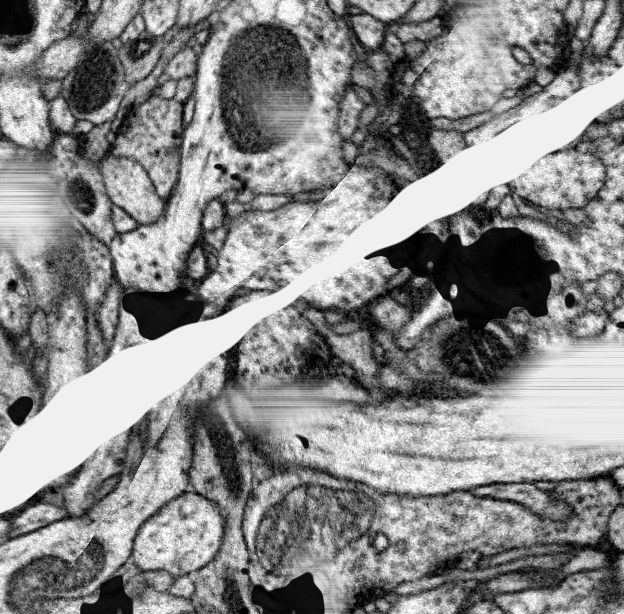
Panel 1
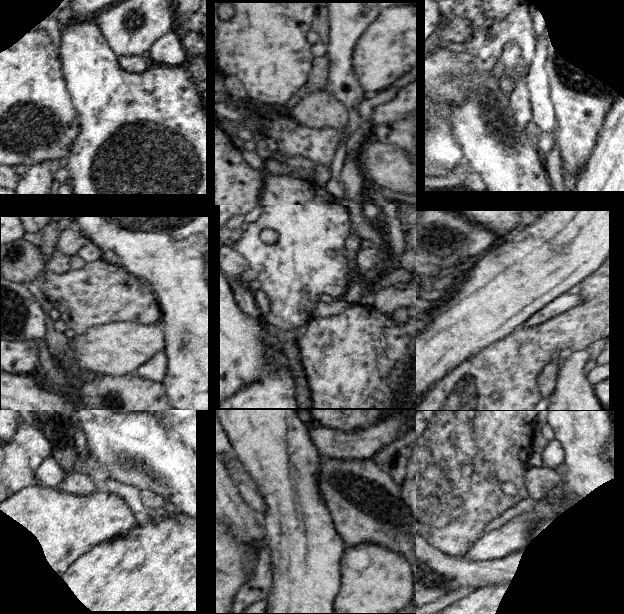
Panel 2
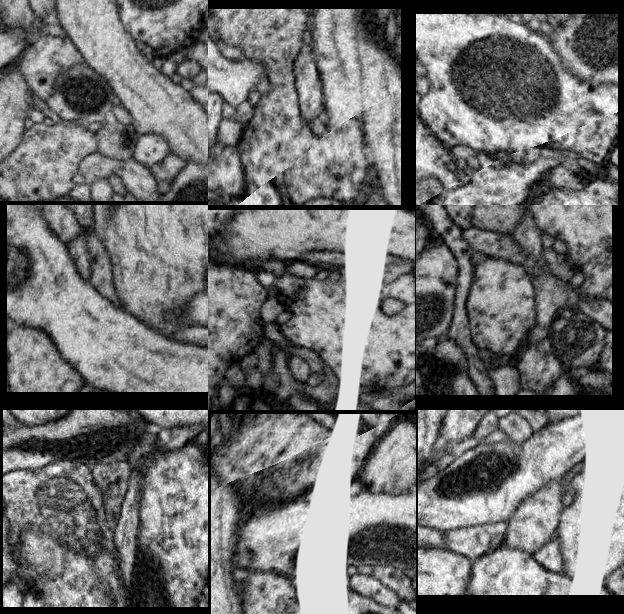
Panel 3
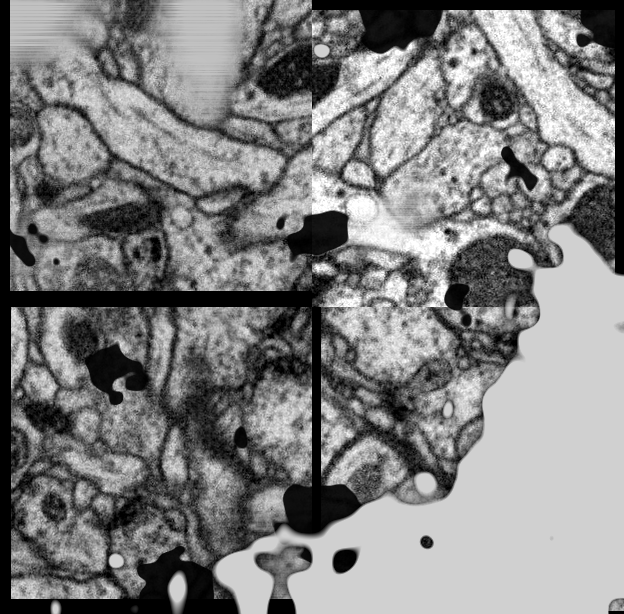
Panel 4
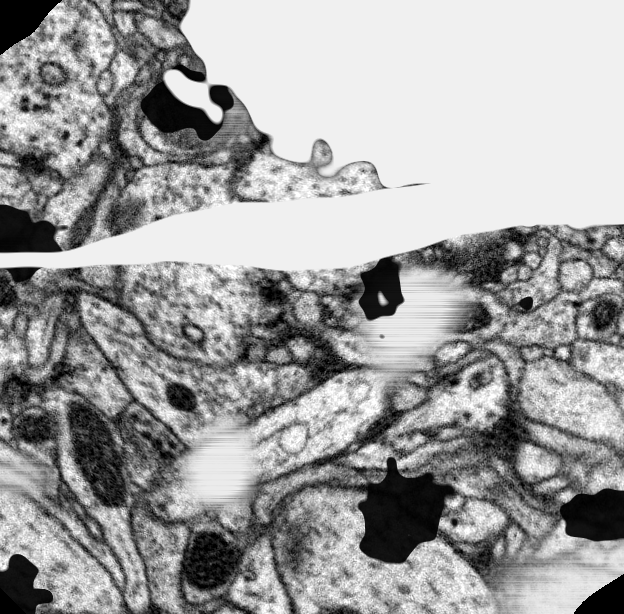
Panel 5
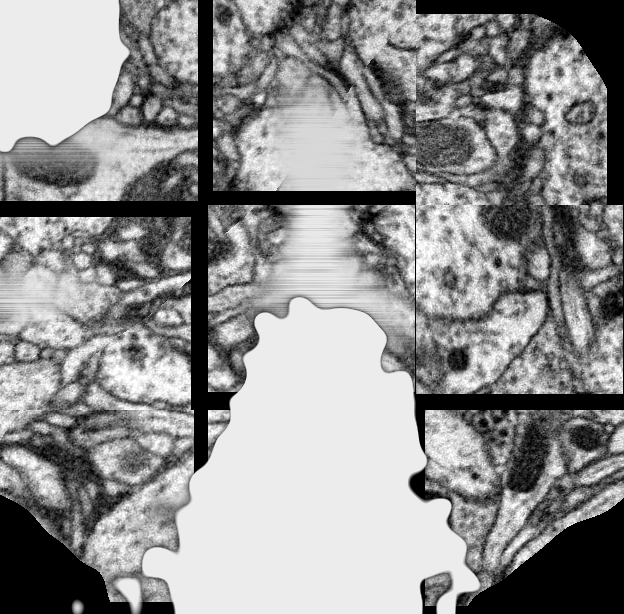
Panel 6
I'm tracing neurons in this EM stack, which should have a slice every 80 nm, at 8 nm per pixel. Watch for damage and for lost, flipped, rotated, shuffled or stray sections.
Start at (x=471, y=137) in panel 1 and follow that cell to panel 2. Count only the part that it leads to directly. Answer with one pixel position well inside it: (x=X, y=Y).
(x=351, y=10)

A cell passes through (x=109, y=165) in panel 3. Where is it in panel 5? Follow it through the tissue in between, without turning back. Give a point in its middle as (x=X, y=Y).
(x=541, y=287)

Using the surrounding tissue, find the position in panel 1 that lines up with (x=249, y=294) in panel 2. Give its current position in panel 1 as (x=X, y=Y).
(x=208, y=256)

